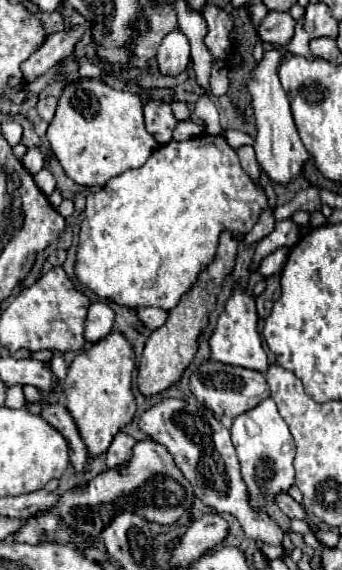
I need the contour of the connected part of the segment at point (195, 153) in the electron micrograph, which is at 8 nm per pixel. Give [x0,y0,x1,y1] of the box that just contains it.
[75,135,267,311]

